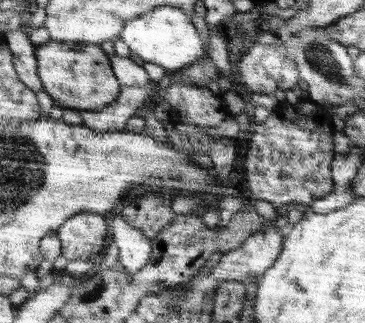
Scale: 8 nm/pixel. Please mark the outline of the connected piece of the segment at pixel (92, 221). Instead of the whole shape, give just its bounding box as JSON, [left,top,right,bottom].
[57,213,110,260]

